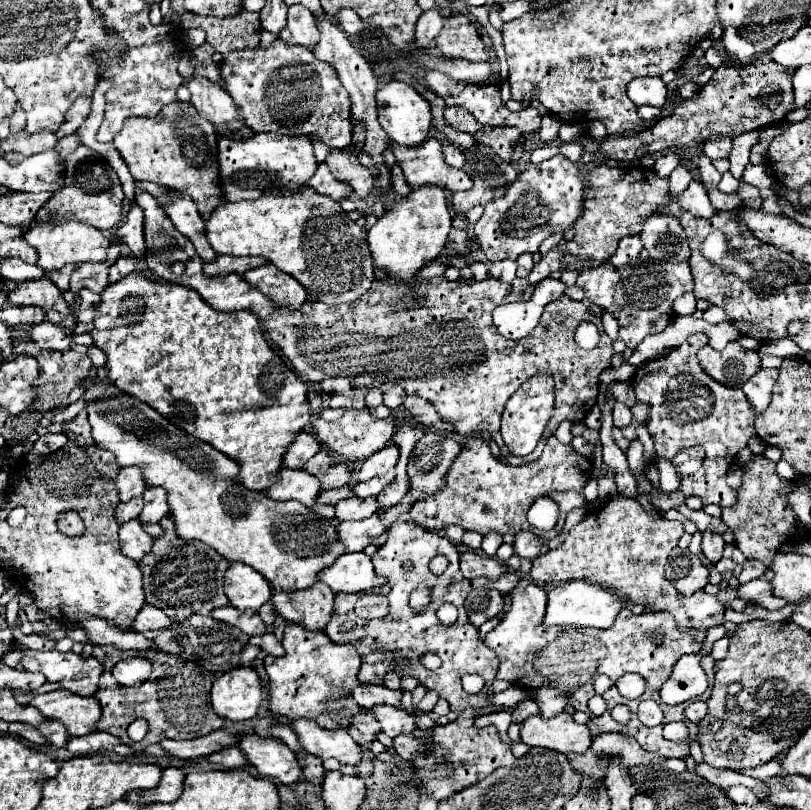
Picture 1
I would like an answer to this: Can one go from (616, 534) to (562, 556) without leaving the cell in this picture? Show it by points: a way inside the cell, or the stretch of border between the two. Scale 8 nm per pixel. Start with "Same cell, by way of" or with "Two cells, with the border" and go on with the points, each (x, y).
Same cell, by way of (589, 558)

